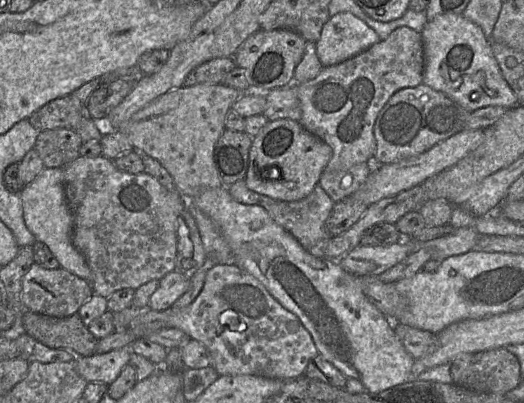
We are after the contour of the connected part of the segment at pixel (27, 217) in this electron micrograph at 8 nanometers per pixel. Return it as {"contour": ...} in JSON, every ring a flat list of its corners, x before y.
{"contour":[[63,167,44,168,31,183,22,188,20,198,25,224,36,241,49,247,60,267,90,283,91,270,72,242,74,219,66,199]]}

